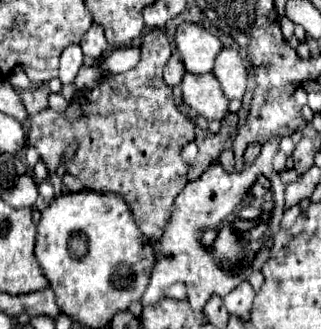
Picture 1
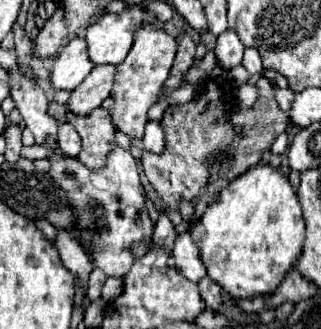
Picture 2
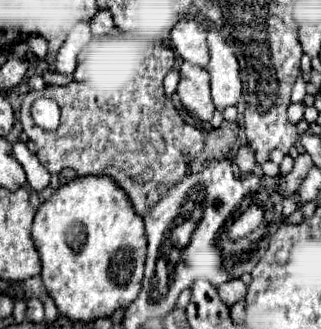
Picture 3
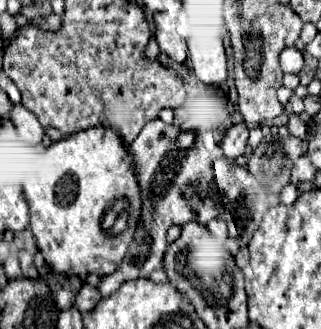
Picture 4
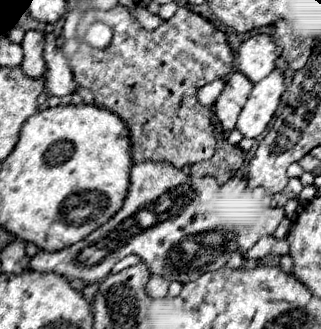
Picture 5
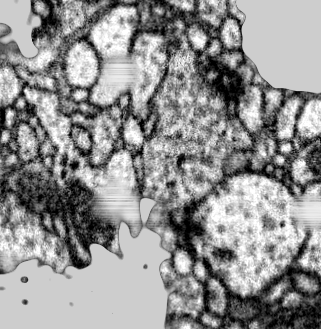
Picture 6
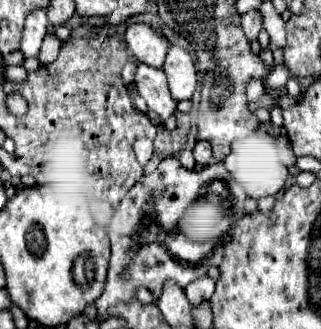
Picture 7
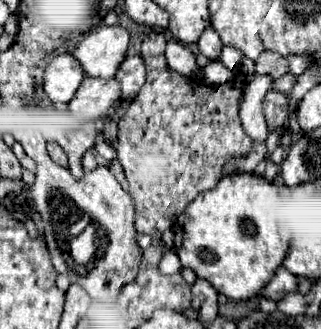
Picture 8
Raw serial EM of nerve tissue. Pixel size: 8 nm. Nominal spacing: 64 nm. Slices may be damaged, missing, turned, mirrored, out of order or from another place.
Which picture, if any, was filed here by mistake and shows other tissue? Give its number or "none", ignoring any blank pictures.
none

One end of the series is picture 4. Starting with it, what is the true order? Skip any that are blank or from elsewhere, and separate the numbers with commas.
4, 5, 3, 7, 1, 8, 6, 2

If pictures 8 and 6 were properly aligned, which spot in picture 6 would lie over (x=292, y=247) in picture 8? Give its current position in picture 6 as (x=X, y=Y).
(x=304, y=241)

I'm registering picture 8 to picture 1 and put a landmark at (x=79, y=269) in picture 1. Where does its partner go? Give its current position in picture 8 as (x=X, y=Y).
(x=246, y=249)

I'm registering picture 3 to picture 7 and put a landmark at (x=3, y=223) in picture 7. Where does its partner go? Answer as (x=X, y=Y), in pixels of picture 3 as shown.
(x=41, y=218)

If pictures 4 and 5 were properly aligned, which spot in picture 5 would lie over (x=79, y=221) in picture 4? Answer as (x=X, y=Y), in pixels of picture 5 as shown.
(x=49, y=187)

